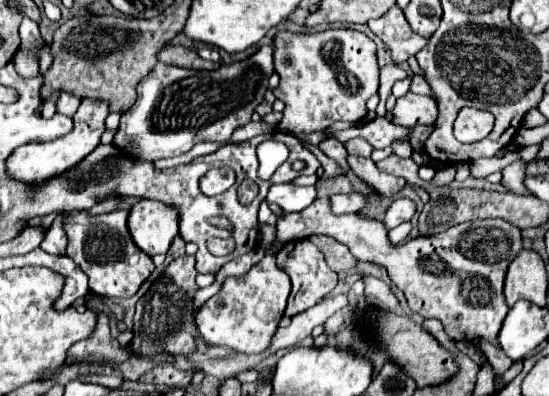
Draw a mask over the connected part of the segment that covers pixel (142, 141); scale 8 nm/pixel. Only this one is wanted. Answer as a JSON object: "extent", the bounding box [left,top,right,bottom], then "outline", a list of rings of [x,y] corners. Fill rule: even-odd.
{"extent":[114,47,272,161],"outline":[[[260,47],[260,51],[246,61],[222,65],[218,71],[196,71],[156,63],[150,75],[138,83],[138,99],[126,115],[122,115],[114,145],[140,159],[156,161],[182,155],[200,141],[224,143],[234,129],[250,121],[254,109],[264,101],[272,73],[272,47]]]}

